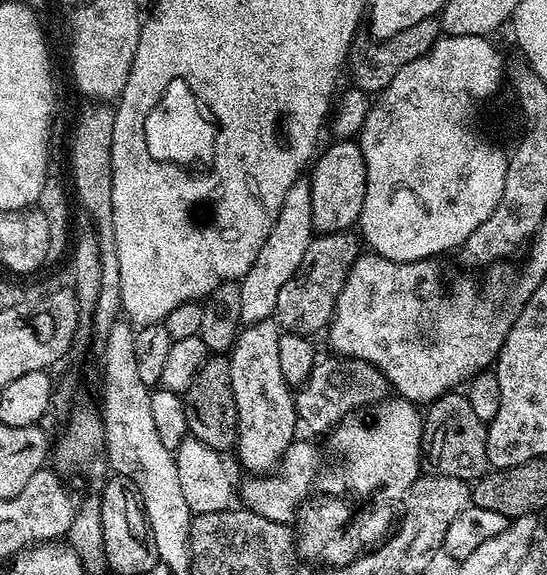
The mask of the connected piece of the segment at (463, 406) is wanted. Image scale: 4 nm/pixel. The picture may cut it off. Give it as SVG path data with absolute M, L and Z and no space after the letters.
M449 393L438 396L427 404L422 418L424 432L420 457L423 470L427 474L458 477L469 481L483 479L489 474L490 464L486 453L488 424L478 421L478 416L474 413L467 394Z

